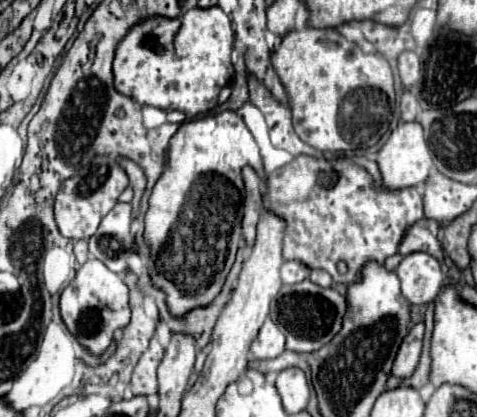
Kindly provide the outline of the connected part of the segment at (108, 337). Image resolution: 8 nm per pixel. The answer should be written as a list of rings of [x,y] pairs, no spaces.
[[[88,259],[76,273],[74,281],[62,291],[60,313],[66,327],[76,335],[76,339],[90,349],[92,355],[102,355],[114,341],[114,331],[122,329],[130,321],[128,309],[128,287],[122,277],[106,269],[102,261]]]

